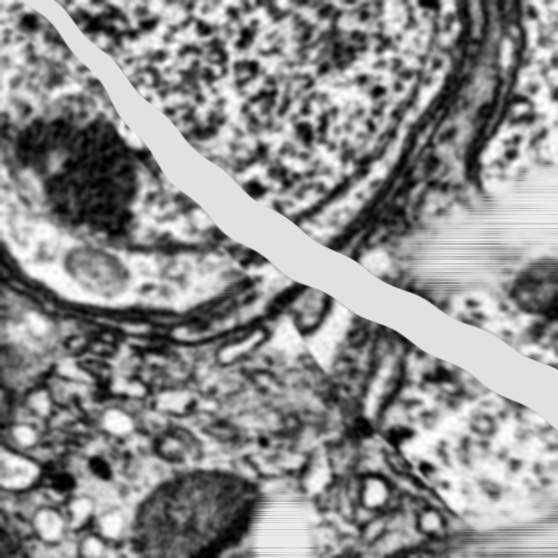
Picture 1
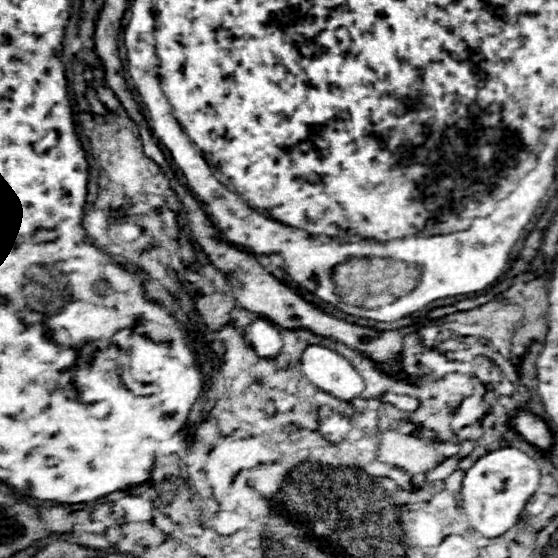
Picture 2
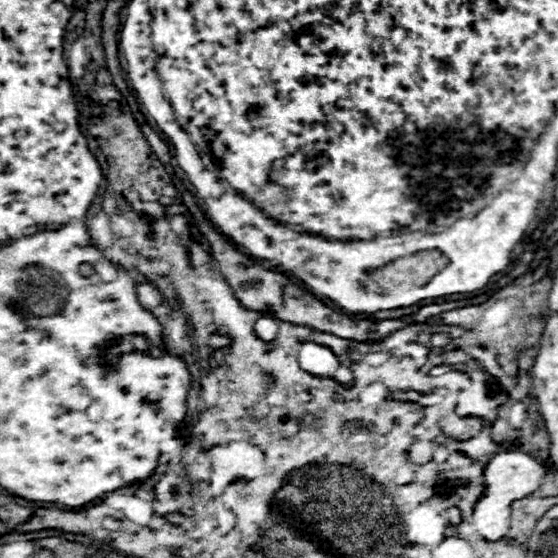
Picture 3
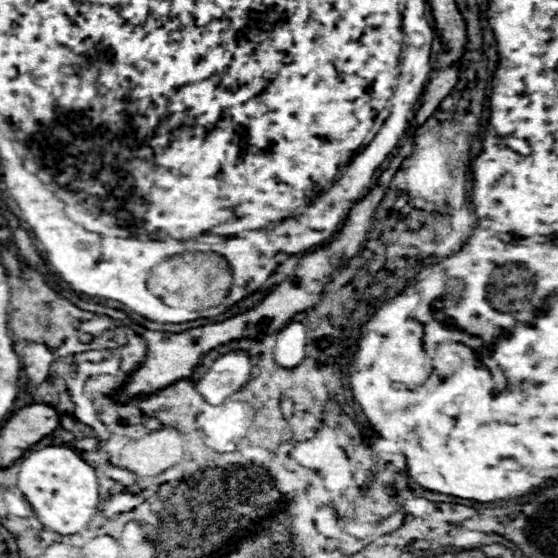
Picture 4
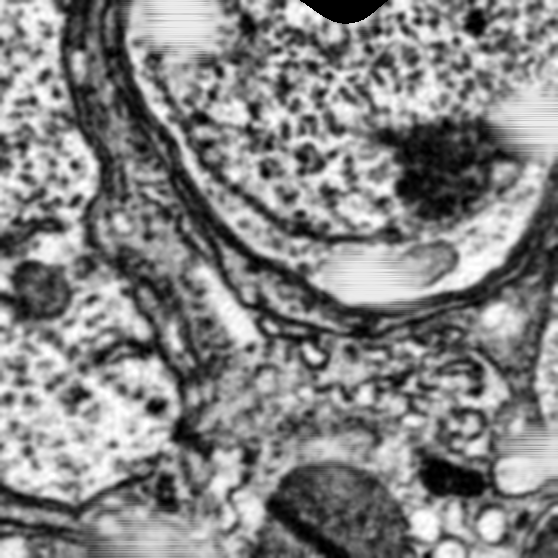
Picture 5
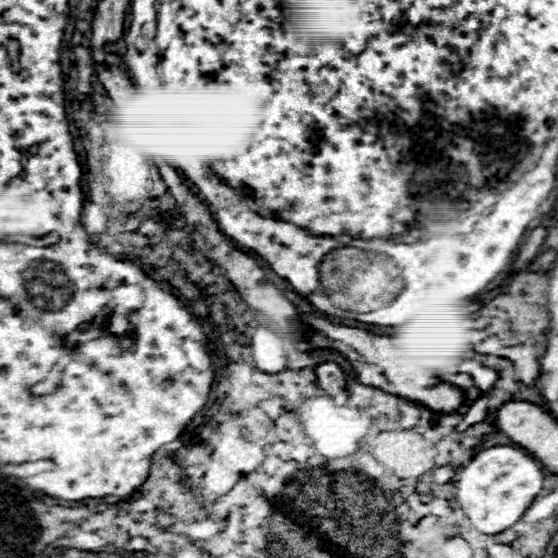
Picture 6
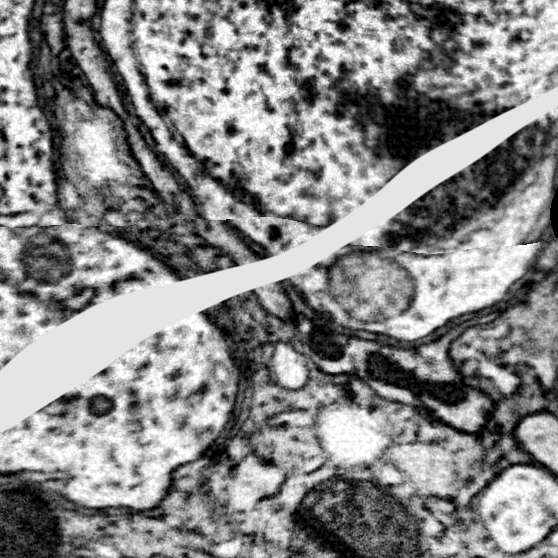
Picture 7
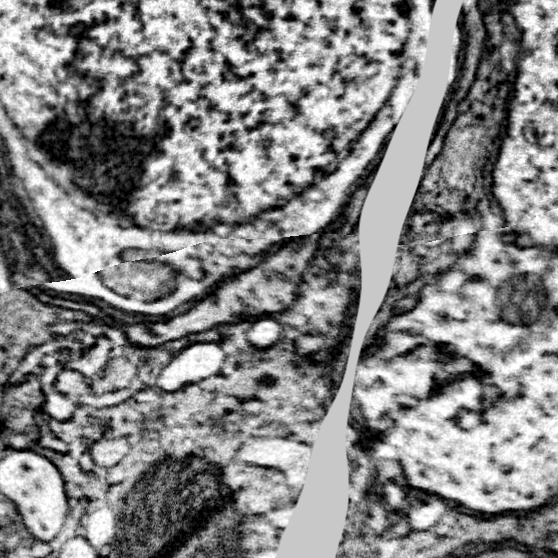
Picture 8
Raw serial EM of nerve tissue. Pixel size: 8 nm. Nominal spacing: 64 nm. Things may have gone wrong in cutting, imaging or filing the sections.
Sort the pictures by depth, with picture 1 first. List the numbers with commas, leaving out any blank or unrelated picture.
1, 5, 3, 8, 2, 4, 6, 7

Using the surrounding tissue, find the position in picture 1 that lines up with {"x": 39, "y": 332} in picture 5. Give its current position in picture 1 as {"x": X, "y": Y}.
{"x": 542, "y": 326}

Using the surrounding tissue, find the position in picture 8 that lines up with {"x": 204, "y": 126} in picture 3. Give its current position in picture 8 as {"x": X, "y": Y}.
{"x": 350, "y": 118}

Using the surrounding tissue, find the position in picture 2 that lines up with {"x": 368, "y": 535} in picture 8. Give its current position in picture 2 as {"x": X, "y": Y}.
{"x": 191, "y": 527}

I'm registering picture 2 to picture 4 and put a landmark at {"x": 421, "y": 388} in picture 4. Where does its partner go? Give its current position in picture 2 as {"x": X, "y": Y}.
{"x": 136, "y": 388}

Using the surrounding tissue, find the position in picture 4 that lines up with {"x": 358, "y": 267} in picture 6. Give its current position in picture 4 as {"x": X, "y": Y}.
{"x": 199, "y": 267}

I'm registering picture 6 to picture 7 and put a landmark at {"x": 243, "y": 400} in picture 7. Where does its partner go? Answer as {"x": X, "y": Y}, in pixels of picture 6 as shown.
{"x": 222, "y": 386}

